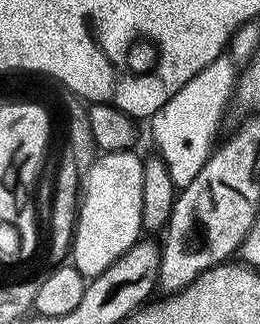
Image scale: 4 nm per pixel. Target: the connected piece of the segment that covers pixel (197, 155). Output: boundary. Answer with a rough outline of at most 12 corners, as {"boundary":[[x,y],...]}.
{"boundary":[[229,53],[150,118],[176,189],[208,161],[208,112],[234,100]]}

